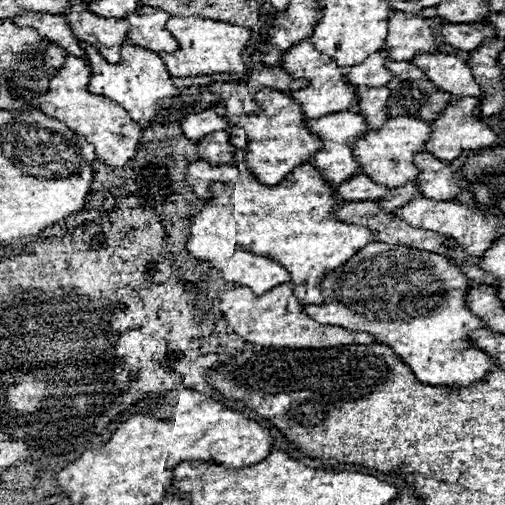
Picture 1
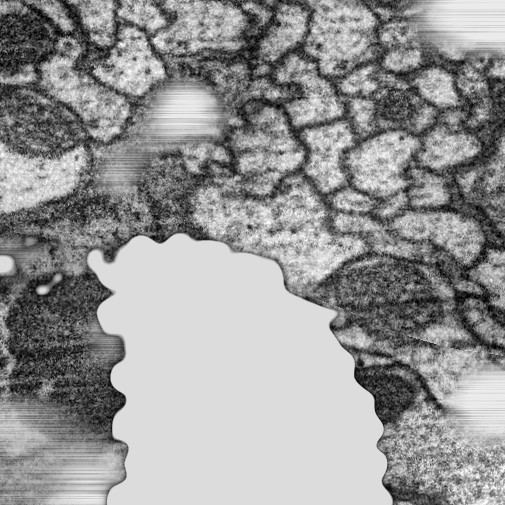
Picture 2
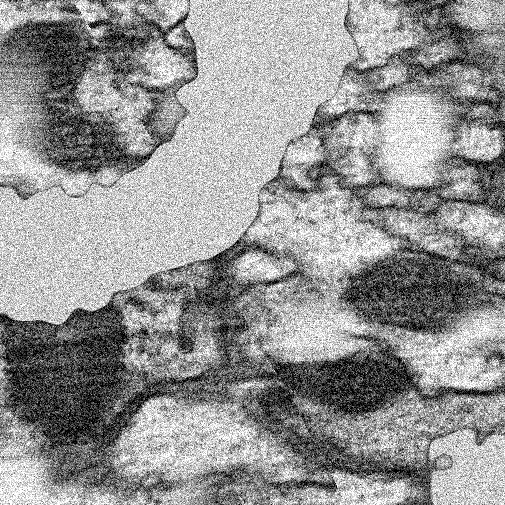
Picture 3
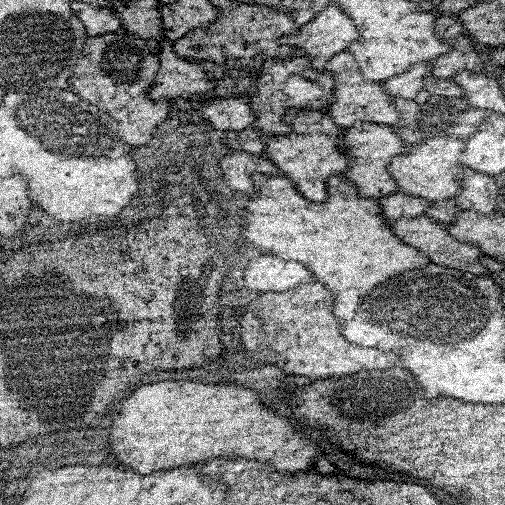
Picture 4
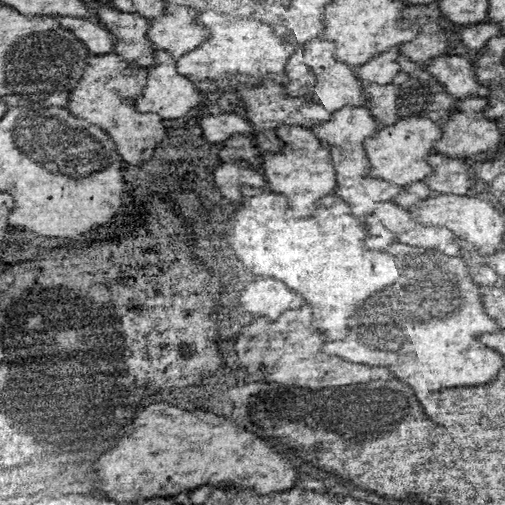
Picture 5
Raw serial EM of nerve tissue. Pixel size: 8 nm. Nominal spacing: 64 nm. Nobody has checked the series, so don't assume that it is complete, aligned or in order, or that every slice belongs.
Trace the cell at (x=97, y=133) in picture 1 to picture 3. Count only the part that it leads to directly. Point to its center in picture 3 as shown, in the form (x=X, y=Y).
(x=111, y=86)

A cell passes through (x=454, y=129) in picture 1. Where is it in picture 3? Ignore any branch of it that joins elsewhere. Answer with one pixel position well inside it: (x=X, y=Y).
(x=477, y=139)

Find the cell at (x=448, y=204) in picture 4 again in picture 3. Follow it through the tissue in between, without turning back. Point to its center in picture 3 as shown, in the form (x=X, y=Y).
(x=423, y=201)

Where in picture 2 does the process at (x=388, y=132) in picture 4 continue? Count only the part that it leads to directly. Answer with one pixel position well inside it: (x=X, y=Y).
(x=327, y=144)

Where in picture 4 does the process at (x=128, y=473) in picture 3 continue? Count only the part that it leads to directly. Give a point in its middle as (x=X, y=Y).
(x=164, y=425)

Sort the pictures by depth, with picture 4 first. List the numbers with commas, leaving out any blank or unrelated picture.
4, 3, 5, 2, 1

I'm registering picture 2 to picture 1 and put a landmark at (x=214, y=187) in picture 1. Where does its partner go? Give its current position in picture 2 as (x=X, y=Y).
(x=198, y=165)

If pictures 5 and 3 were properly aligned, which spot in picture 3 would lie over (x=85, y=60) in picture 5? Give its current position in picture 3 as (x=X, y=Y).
(x=84, y=54)

